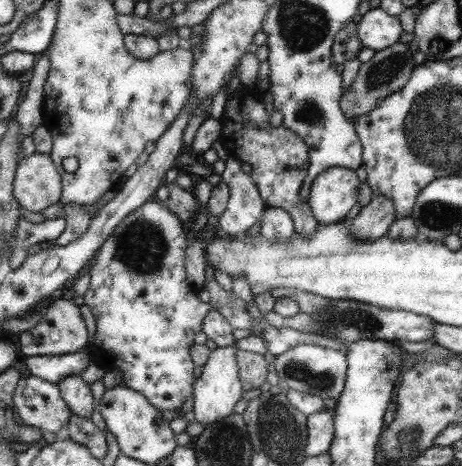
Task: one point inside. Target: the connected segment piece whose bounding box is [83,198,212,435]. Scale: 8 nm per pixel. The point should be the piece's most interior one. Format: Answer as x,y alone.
146,317

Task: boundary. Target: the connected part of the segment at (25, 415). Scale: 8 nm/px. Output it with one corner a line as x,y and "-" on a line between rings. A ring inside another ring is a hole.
35,375
19,377
12,401
22,424
40,431
57,434
70,418
70,409
58,386

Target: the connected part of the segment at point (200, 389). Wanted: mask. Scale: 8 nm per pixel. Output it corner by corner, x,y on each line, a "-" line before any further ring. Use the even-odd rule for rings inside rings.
235,342
216,347
208,354
205,364
200,368
199,376
195,379
192,405
194,418
199,424
205,426
231,414
233,405
240,399
242,383
239,378
236,352
238,349

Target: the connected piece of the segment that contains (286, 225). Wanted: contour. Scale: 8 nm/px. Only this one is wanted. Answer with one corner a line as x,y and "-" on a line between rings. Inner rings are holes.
265,207
259,217
259,234
267,242
287,244
294,232
294,221
286,210
279,207

